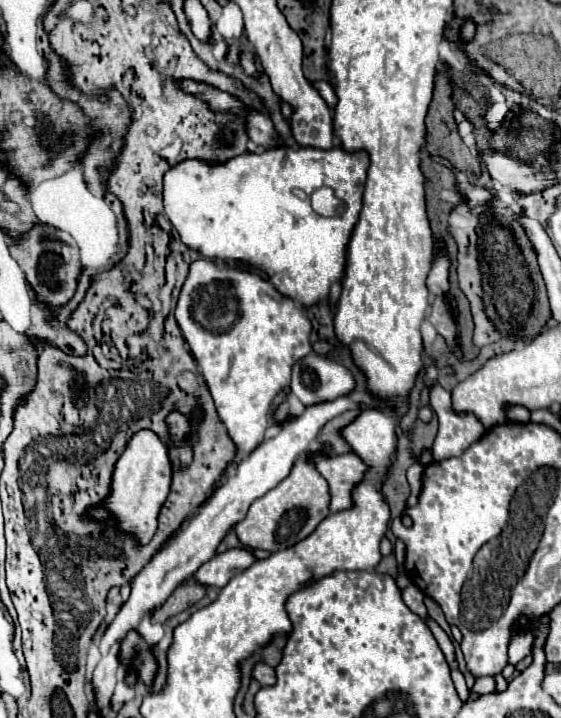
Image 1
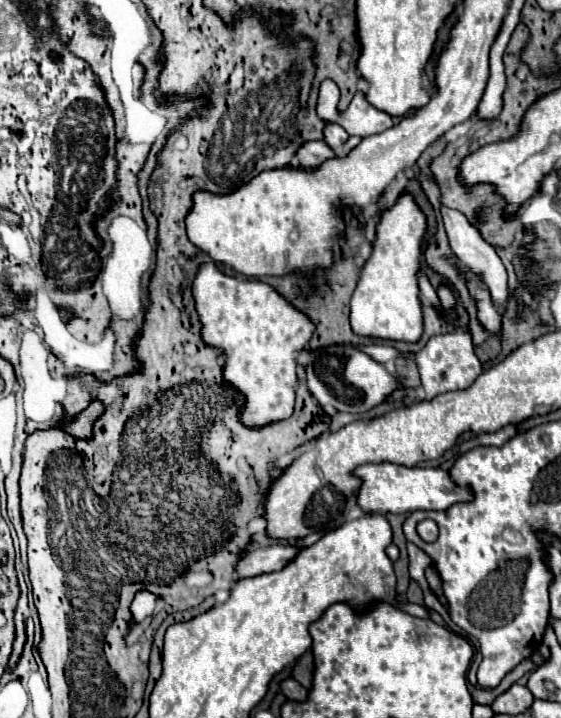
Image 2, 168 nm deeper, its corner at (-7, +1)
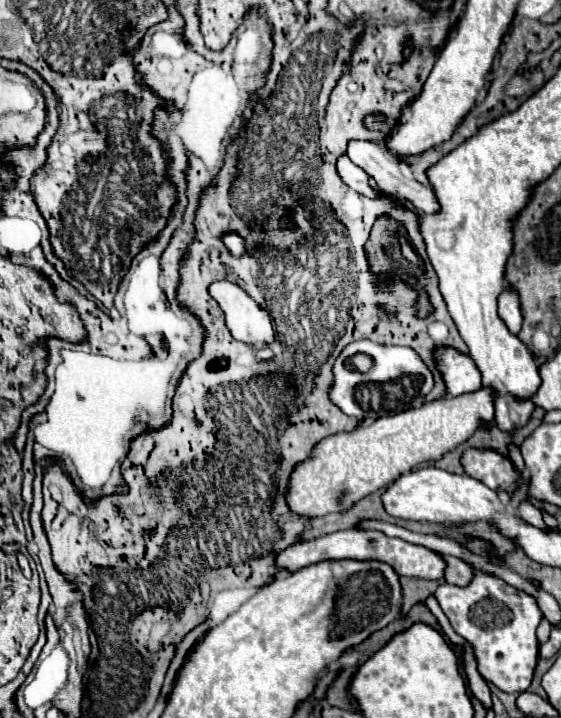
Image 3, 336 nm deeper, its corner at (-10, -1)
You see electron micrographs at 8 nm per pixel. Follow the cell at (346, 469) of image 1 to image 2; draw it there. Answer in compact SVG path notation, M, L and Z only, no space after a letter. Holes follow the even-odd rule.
M395 463L359 465L353 475L361 481L357 491L357 505L365 513L411 513L417 509L447 509L459 501L471 501L467 487L457 487L447 471L433 467L403 467Z

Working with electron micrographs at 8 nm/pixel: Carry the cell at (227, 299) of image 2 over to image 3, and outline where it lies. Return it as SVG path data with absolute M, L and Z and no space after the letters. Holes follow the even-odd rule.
M216 281L210 285L210 295L218 301L226 315L230 333L246 343L270 343L274 341L274 329L270 315L258 307L258 303L228 281Z

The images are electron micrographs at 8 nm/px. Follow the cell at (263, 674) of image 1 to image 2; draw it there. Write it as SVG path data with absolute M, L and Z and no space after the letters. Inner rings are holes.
M283 679L279 685L281 685L281 693L283 693L287 699L293 699L293 701L305 701L307 689L301 687L295 679Z

